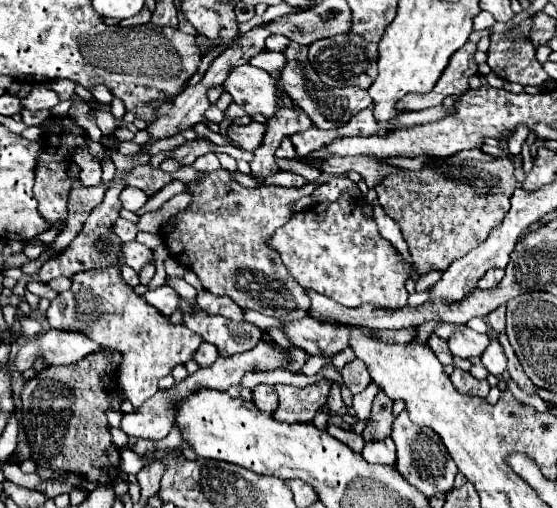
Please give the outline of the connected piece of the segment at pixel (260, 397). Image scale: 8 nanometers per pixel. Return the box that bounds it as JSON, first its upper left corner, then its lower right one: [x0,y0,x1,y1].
[252,385,278,413]

